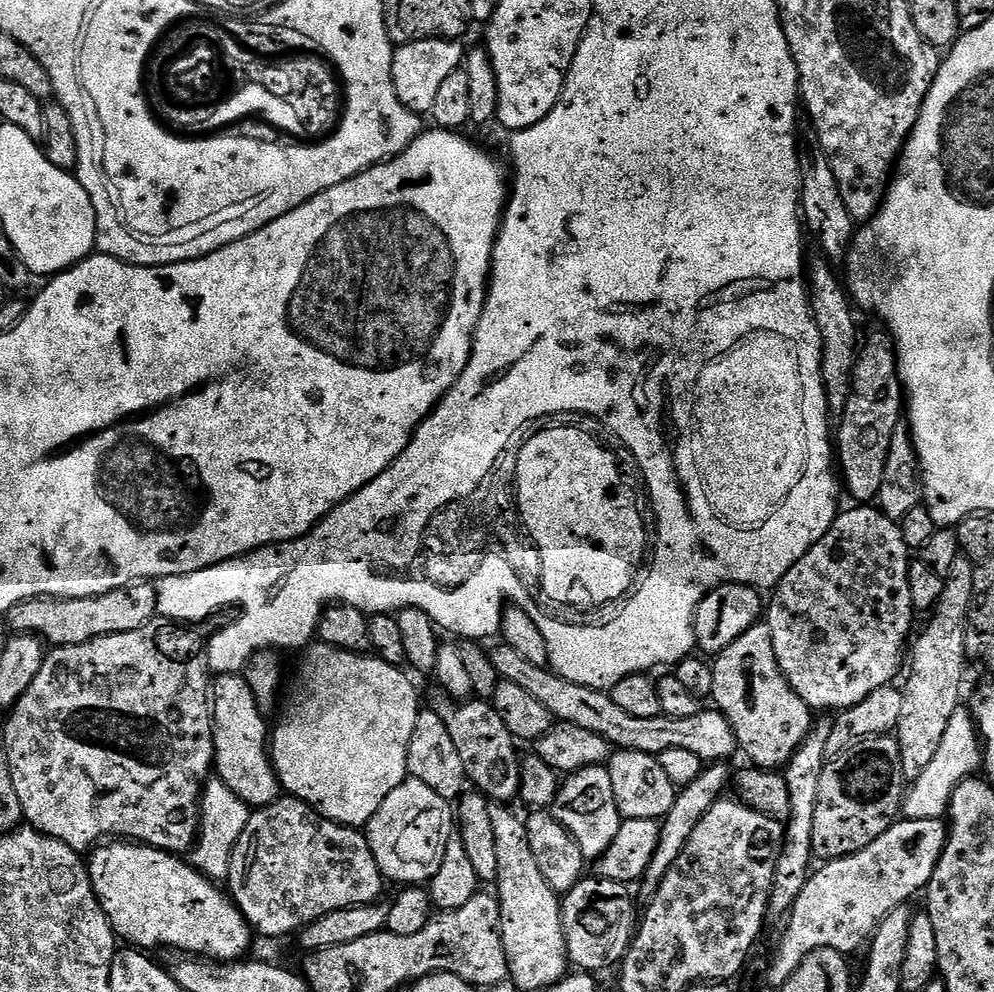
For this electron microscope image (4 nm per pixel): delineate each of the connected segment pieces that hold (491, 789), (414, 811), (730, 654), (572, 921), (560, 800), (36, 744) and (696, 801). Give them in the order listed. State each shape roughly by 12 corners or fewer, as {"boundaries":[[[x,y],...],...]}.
{"boundaries":[[[426,696],[467,781],[495,803],[520,793],[517,741],[485,699]],[[403,780],[366,825],[380,873],[400,886],[438,874],[454,808]],[[768,623],[710,665],[711,703],[747,763],[783,769],[814,712]],[[590,876],[561,901],[569,963],[619,965],[636,929],[625,884]],[[607,767],[567,773],[554,808],[586,860],[622,817]],[[157,618],[52,648],[2,746],[81,854],[187,853],[208,653]],[[724,762],[709,763],[677,791],[660,821],[658,846],[638,884],[662,886],[698,822],[730,784]]]}

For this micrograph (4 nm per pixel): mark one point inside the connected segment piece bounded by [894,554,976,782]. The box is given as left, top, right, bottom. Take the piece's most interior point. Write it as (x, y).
(931, 693)

